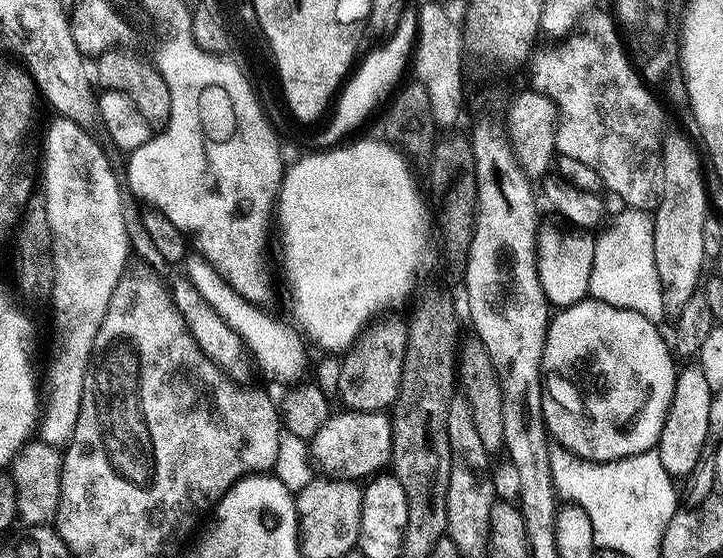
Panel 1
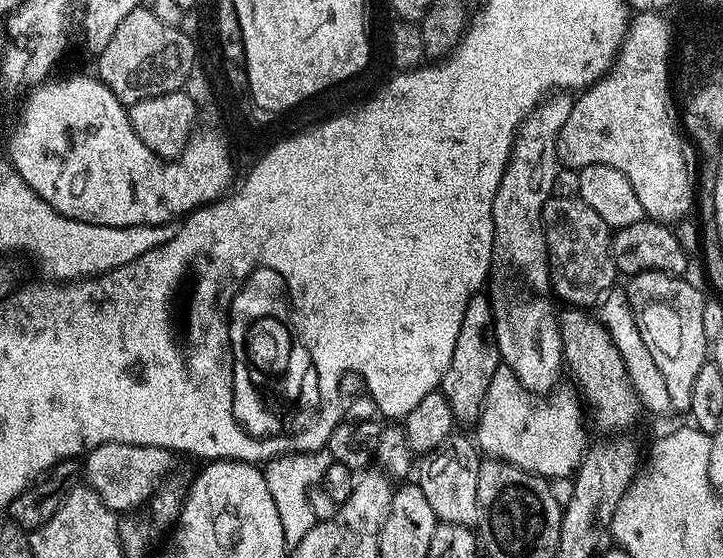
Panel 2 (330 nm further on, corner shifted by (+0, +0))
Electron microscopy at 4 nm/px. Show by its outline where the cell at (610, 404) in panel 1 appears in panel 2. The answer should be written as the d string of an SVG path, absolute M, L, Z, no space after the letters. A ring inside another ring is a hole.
M503 366L496 368L484 394L480 419L474 424L477 449L485 457L512 464L537 478L571 477L584 459L589 443L588 432L584 429L586 412L581 397L575 391L560 391L553 391L547 398L541 398L525 390L510 369Z

